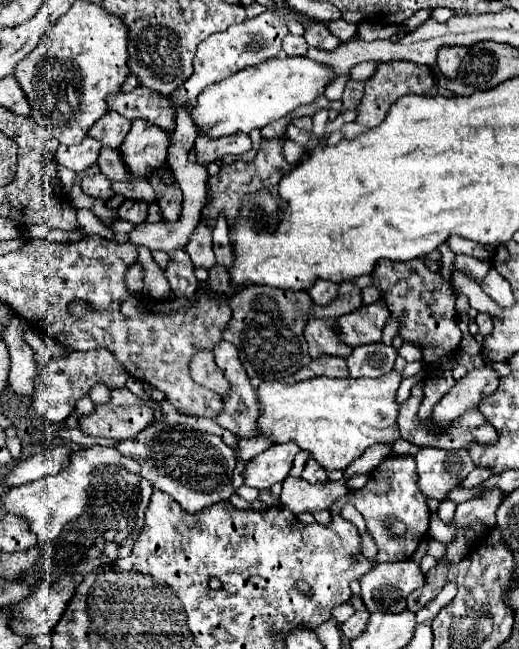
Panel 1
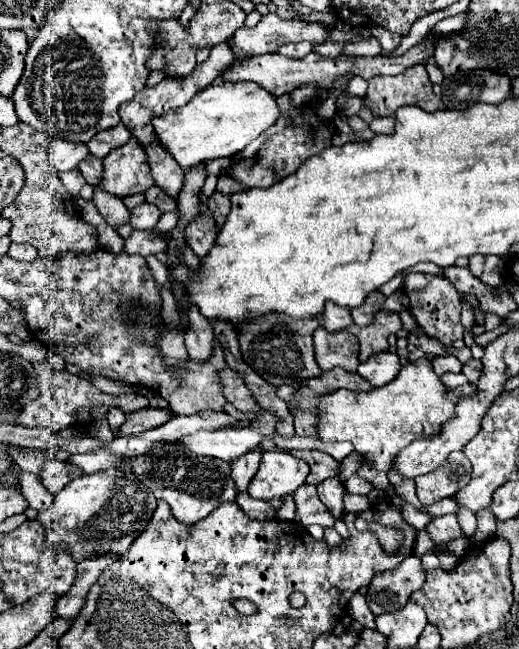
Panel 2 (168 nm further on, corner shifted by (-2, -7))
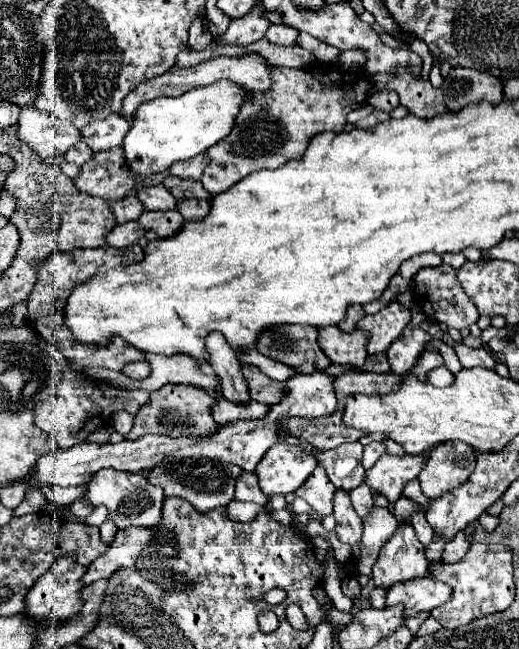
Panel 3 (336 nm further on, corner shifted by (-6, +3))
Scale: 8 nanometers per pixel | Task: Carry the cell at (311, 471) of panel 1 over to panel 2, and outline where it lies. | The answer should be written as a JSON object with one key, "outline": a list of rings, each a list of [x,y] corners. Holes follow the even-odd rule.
{"outline":[[[333,478],[333,480],[323,480],[321,484],[317,484],[319,490],[319,498],[321,502],[329,508],[329,512],[333,514],[335,520],[343,520],[345,518],[345,506],[343,506],[343,496],[345,496],[345,488],[341,484],[341,480]]]}

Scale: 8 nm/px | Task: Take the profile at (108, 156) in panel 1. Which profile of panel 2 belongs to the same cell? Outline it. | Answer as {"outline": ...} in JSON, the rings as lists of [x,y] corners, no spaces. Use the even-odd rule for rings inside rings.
{"outline":[[[87,156],[87,158],[81,160],[81,164],[79,164],[79,172],[81,172],[81,176],[85,178],[85,182],[95,188],[95,186],[99,184],[99,178],[101,178],[101,172],[103,172],[103,164],[101,164],[101,160],[95,158],[95,156]]]}

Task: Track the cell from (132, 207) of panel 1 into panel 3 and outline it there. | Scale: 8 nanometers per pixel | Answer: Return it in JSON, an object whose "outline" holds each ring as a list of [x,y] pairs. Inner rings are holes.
{"outline":[[[163,186],[145,188],[137,194],[137,198],[145,206],[145,210],[151,210],[151,212],[167,212],[167,210],[173,210],[177,204],[173,194]]]}

